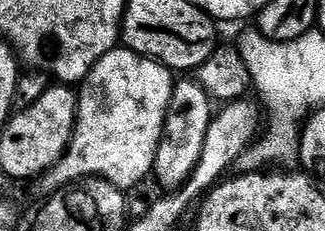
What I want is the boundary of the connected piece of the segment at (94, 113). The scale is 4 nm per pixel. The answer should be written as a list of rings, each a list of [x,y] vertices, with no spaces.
[[[123,45],[105,53],[105,57],[97,61],[78,88],[79,108],[71,144],[60,157],[58,165],[47,172],[45,182],[55,187],[51,189],[63,189],[85,179],[103,179],[115,187],[128,189],[137,186],[146,175],[148,178],[155,170],[157,149],[167,123],[167,110],[175,84],[171,68],[163,66],[156,59],[146,59],[144,55],[129,51]]]

